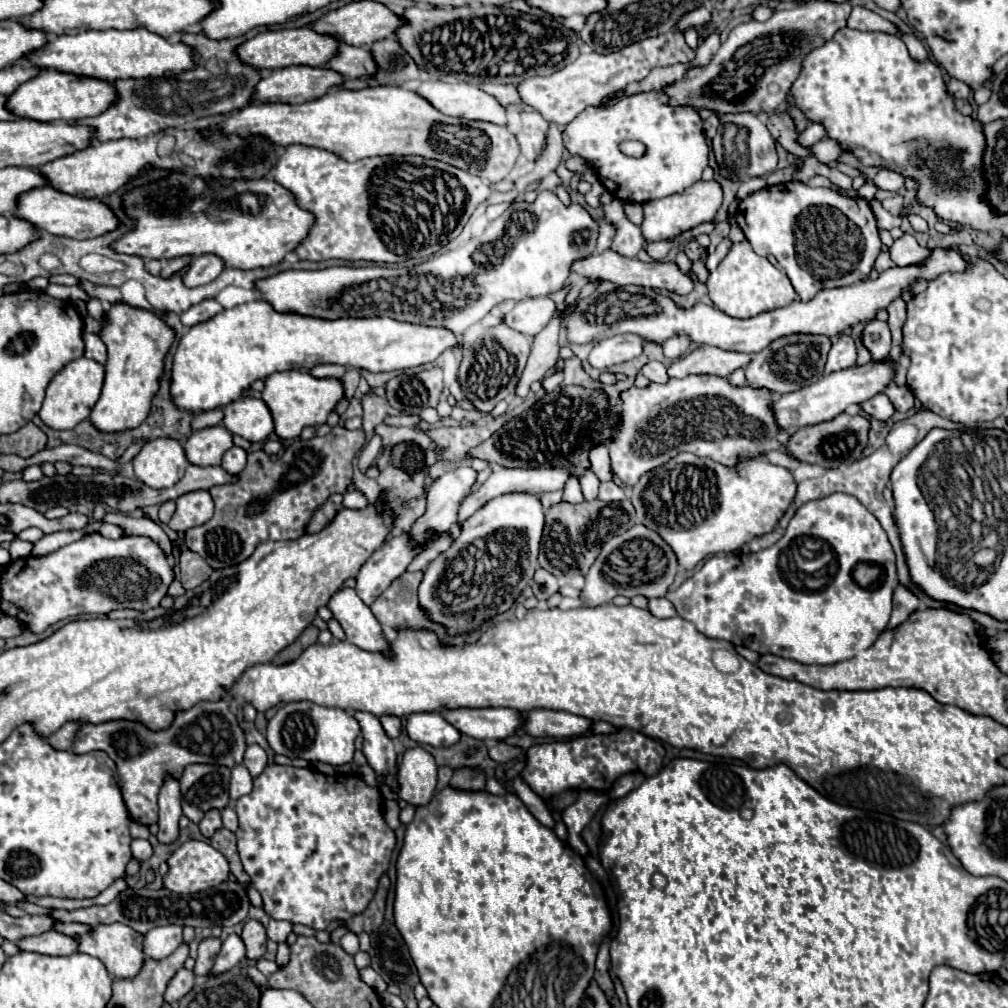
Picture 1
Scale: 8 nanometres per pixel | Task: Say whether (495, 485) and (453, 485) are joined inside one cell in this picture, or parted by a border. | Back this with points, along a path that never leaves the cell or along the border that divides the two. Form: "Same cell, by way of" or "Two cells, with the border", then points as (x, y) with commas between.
Two cells, with the border (458, 530), (455, 527), (455, 523), (460, 504), (464, 501), (464, 498), (468, 497), (468, 494), (471, 494)

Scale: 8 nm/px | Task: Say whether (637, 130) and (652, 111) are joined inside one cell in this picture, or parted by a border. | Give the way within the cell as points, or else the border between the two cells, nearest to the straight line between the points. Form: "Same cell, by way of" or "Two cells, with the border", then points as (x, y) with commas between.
Same cell, by way of (645, 121)

